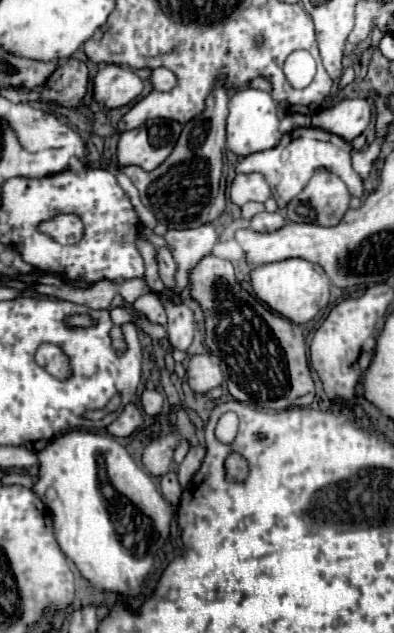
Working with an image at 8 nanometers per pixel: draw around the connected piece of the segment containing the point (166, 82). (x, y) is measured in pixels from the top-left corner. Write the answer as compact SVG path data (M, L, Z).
M160 67L160 69L154 69L154 71L152 71L150 81L152 81L152 87L154 87L156 91L170 91L170 89L176 85L176 75L174 75L172 71Z

